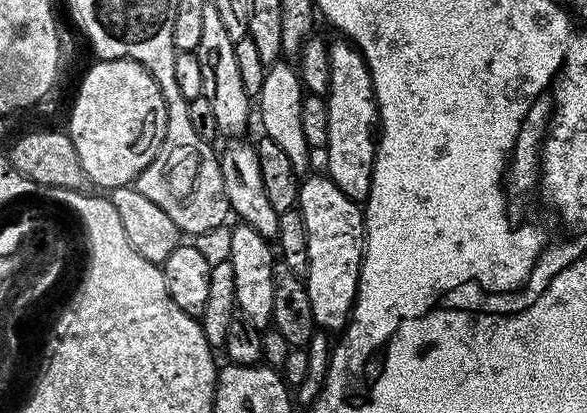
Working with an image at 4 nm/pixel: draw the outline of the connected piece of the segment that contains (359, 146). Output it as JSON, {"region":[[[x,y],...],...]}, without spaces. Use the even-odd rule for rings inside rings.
{"region":[[[346,40],[329,43],[330,87],[325,94],[328,108],[328,144],[325,173],[353,202],[362,204],[370,195],[374,157],[378,151],[380,119],[378,98],[374,95],[374,85],[366,57],[357,46]]]}

